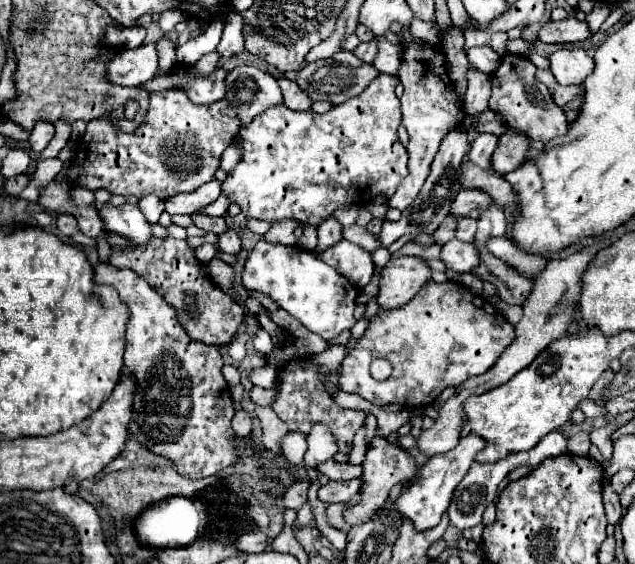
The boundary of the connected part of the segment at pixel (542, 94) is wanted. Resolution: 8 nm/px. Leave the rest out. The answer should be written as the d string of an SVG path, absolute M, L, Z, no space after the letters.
M503 55L499 69L491 75L493 91L489 99L489 109L501 113L509 129L519 131L533 141L541 139L543 143L549 143L553 137L567 133L569 121L565 119L563 109L553 105L547 87L535 79L535 69L537 67L525 55Z

